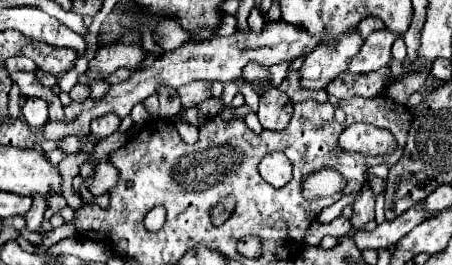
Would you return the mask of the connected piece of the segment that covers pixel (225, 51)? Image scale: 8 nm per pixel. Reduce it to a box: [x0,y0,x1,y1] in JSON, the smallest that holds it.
[43,19,321,141]

